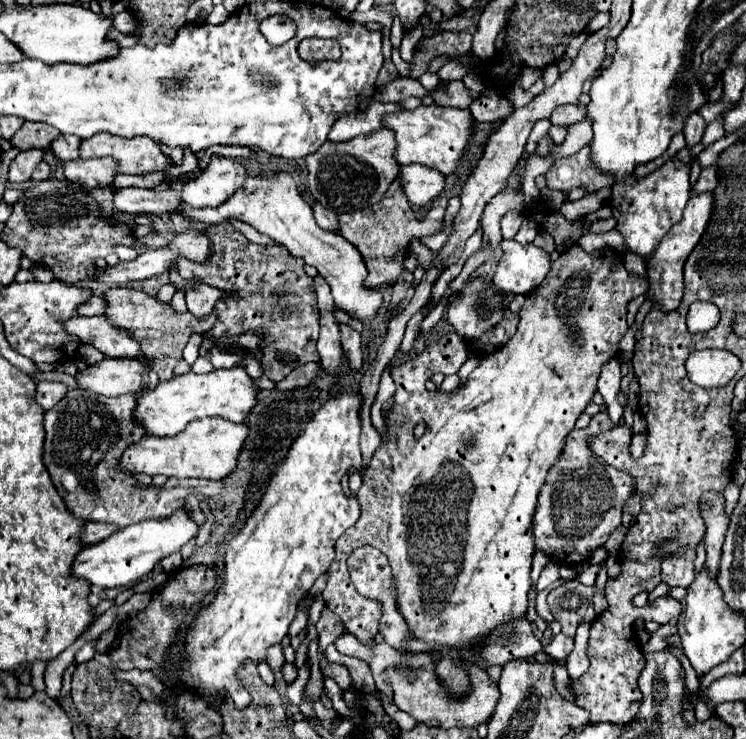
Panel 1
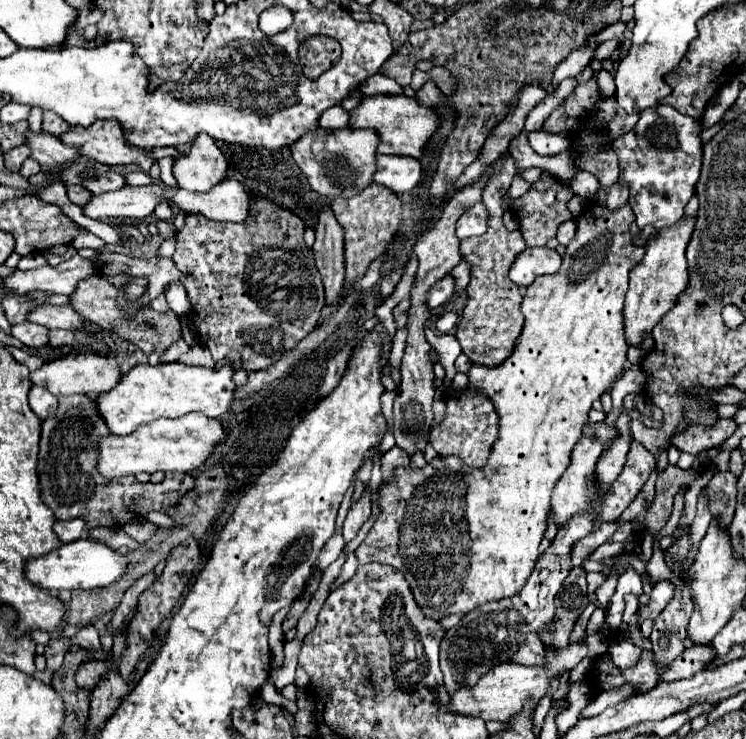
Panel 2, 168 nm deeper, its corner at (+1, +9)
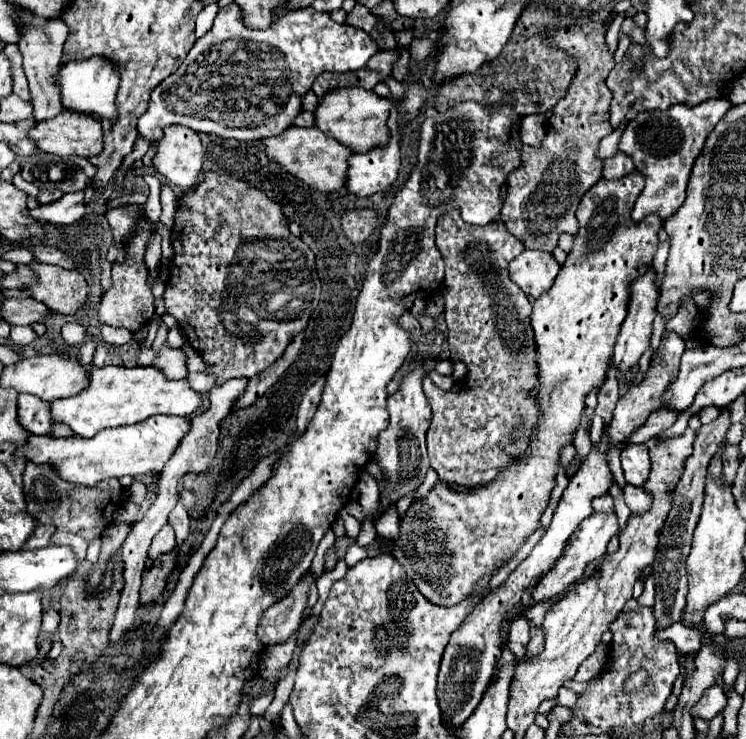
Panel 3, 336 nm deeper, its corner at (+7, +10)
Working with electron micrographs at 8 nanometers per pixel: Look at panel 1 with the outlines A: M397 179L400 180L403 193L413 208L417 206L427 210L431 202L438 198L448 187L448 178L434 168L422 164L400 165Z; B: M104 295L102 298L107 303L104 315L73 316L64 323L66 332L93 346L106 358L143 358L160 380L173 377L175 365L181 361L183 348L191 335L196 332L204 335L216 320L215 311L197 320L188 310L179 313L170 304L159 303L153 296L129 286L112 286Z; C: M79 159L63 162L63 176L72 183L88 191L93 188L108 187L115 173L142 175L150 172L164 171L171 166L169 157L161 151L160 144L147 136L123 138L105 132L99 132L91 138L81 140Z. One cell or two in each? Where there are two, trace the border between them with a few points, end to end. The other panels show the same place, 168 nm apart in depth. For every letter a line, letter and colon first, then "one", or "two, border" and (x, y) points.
A: one
B: two, border (103, 315), (116, 329), (125, 331), (138, 344), (142, 357)
C: two, border (79, 157), (109, 156), (116, 164), (116, 172)

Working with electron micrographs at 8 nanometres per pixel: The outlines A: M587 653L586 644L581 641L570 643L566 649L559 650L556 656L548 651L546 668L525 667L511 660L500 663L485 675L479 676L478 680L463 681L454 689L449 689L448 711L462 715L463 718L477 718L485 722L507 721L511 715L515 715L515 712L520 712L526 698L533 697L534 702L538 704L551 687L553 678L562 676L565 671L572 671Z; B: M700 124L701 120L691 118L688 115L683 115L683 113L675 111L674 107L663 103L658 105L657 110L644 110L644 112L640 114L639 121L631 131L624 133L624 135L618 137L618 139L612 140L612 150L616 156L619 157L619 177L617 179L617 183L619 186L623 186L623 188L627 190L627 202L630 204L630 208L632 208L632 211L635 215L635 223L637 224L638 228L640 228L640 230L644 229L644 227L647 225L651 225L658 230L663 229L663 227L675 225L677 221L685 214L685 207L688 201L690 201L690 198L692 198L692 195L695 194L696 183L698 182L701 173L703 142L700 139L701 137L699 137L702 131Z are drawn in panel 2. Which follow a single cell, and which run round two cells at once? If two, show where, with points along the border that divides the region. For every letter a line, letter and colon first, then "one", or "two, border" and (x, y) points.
A: one
B: one

